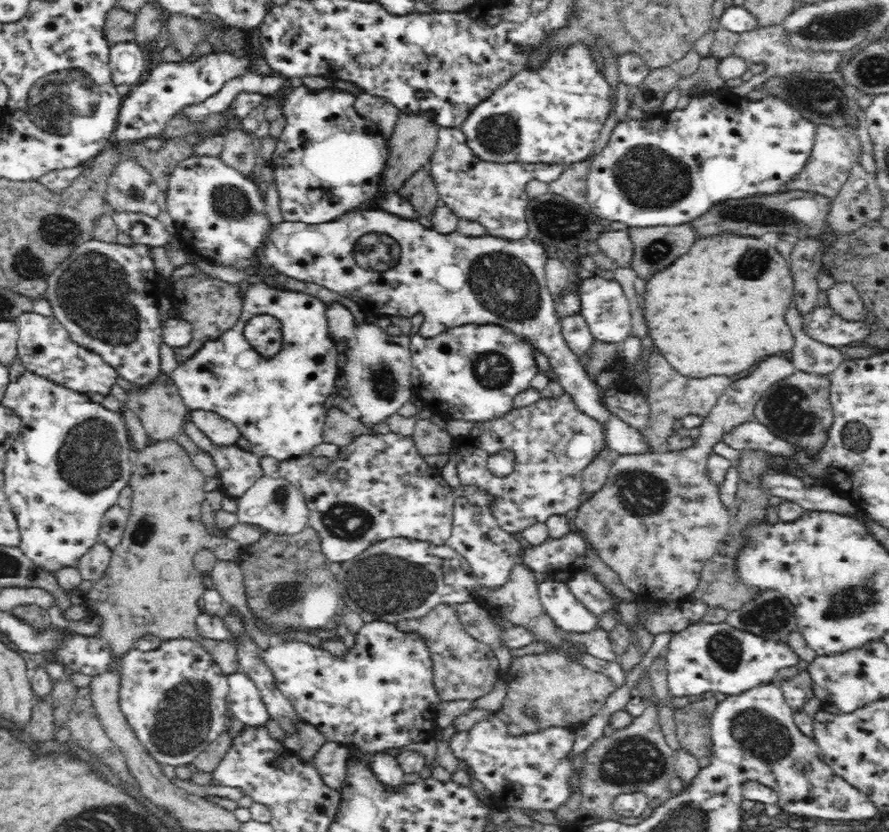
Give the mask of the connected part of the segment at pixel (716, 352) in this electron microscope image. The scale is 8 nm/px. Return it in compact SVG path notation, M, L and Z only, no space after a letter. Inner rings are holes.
M722 235L700 240L686 254L682 254L676 262L672 262L664 270L658 270L658 272L644 278L638 293L640 300L642 300L642 310L644 310L644 320L648 324L650 340L654 342L658 354L684 378L692 378L692 380L702 380L702 378L708 378L708 376L728 376L728 378L732 378L732 376L750 372L766 356L772 356L772 354L778 354L778 352L788 354L794 348L795 338L788 320L784 318L786 303L793 298L793 274L789 267L788 258L782 256L776 249L771 249L760 238Z

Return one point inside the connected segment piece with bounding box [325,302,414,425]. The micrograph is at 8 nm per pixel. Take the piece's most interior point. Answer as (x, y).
(378, 371)

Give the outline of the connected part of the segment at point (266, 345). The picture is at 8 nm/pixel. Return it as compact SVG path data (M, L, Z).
M269 314L253 316L245 324L244 336L262 355L274 356L281 348L281 324Z

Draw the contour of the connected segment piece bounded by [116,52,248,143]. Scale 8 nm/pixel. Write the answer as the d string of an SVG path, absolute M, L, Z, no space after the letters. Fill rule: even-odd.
M211 52L192 63L184 61L158 64L152 72L152 80L144 86L139 84L133 87L123 102L117 139L120 143L138 142L165 135L168 126L181 113L181 109L204 102L216 92L220 92L232 78L244 74L247 68L245 58L221 52Z

